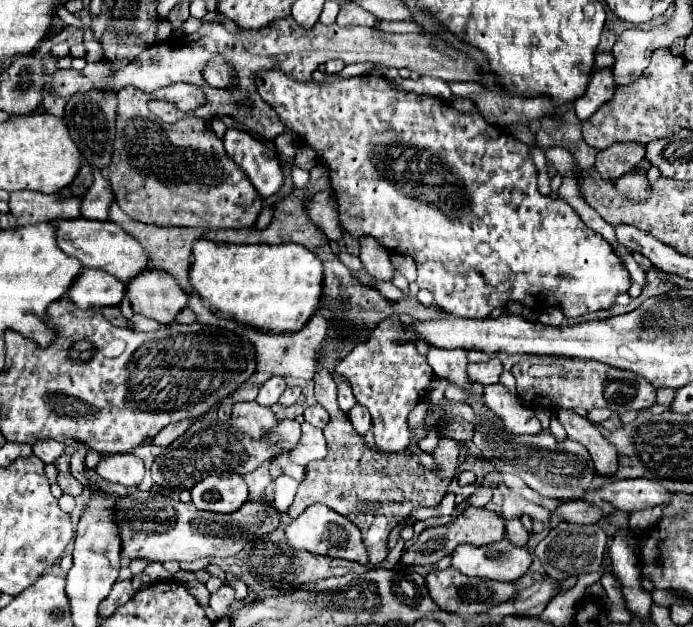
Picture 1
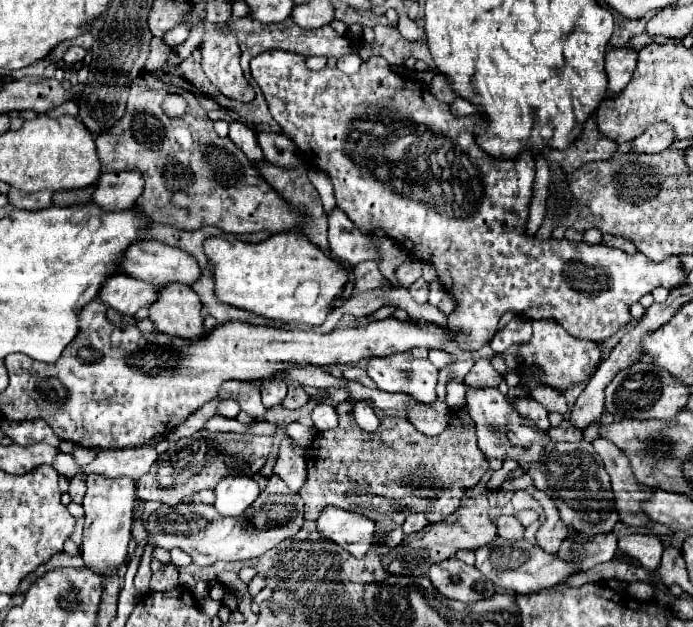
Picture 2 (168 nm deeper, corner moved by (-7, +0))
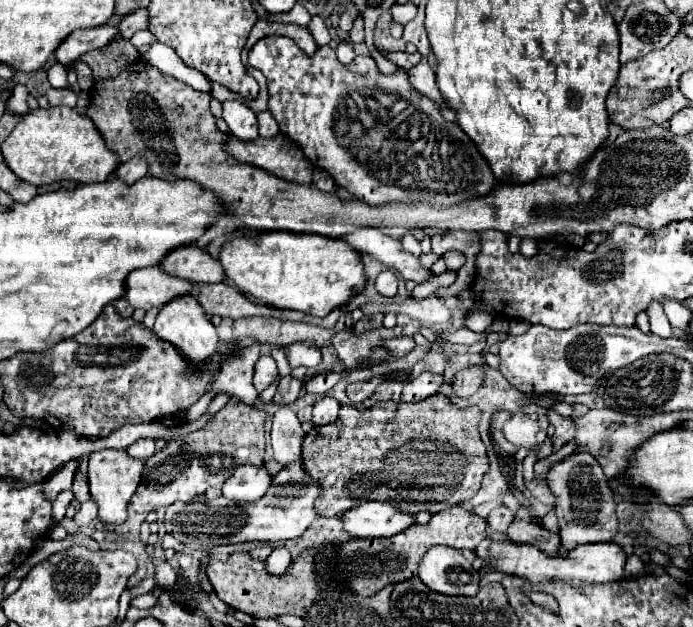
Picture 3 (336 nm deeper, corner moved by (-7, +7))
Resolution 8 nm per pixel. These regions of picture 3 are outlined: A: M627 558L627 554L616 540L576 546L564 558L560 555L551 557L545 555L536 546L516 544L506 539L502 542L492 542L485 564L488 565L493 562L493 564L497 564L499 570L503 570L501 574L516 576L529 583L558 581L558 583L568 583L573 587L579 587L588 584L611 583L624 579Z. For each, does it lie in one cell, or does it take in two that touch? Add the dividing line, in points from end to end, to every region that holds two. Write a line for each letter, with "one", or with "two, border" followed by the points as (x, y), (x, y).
A: one

